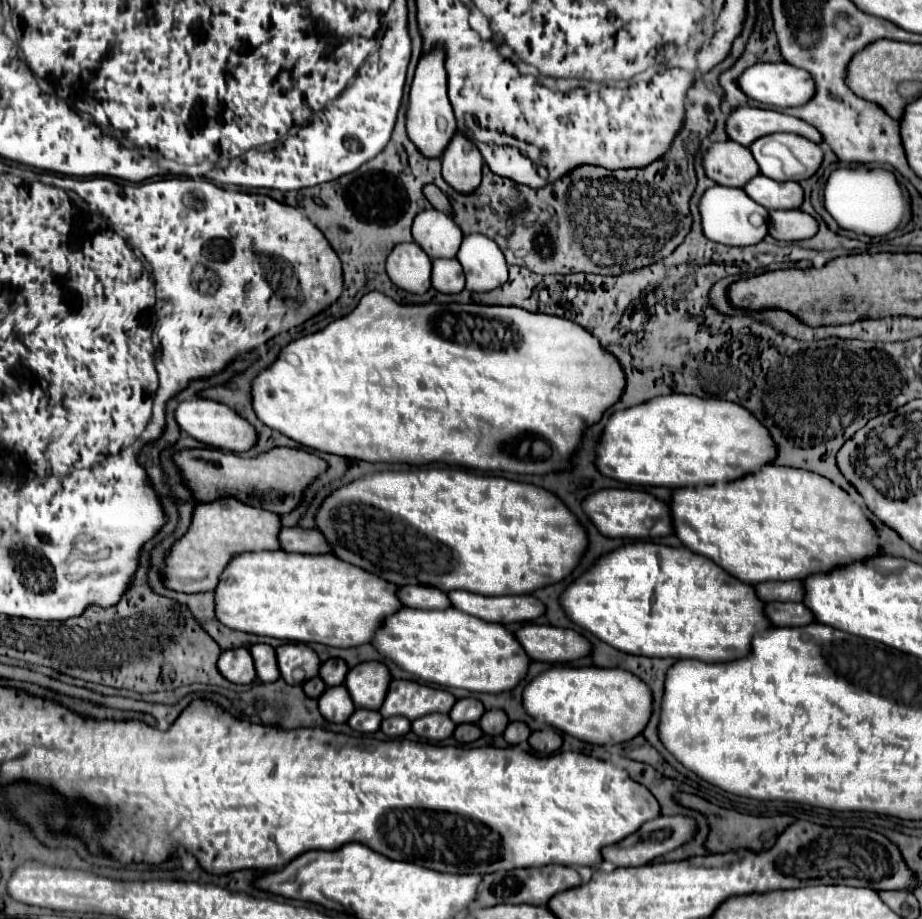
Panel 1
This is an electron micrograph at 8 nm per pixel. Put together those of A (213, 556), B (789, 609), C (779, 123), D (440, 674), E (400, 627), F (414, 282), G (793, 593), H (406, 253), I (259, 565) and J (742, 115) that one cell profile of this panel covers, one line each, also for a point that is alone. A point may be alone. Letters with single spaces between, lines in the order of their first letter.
A
B
C J
D E
F H
G
I

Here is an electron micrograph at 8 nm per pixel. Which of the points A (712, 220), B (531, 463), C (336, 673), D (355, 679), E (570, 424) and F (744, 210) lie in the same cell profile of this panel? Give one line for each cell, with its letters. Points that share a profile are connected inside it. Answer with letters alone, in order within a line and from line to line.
A F
B E
C
D

